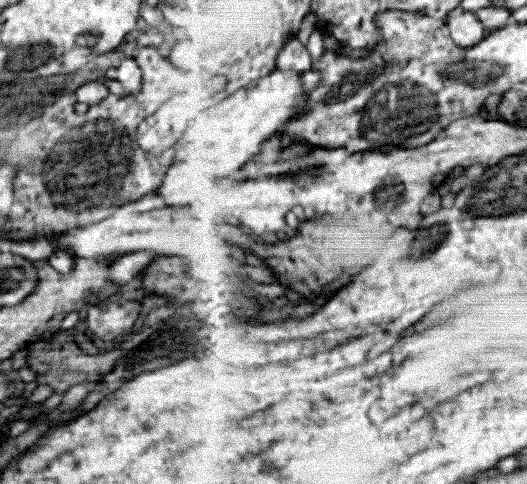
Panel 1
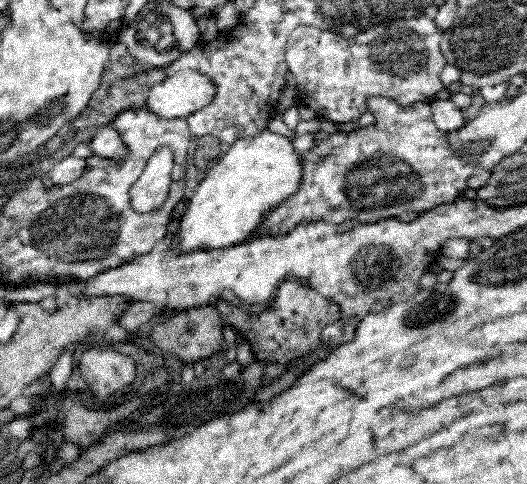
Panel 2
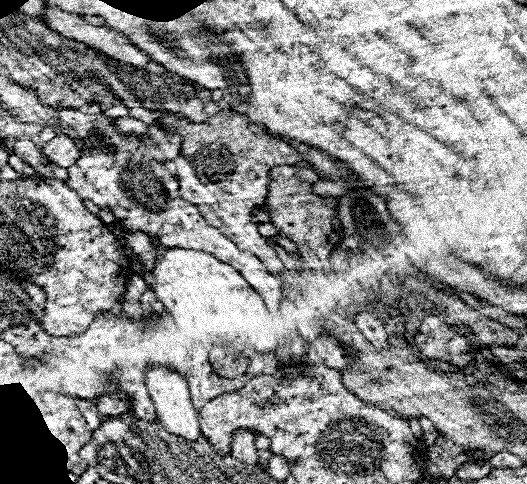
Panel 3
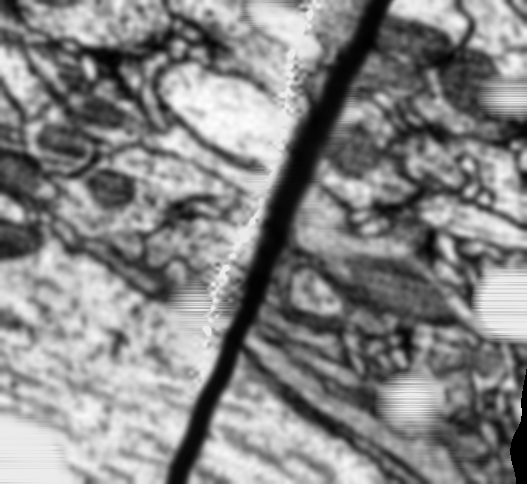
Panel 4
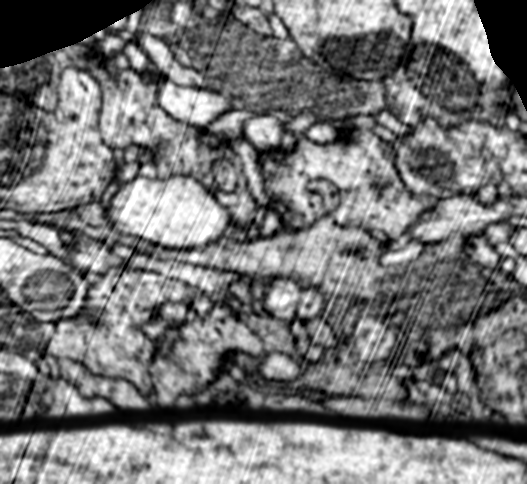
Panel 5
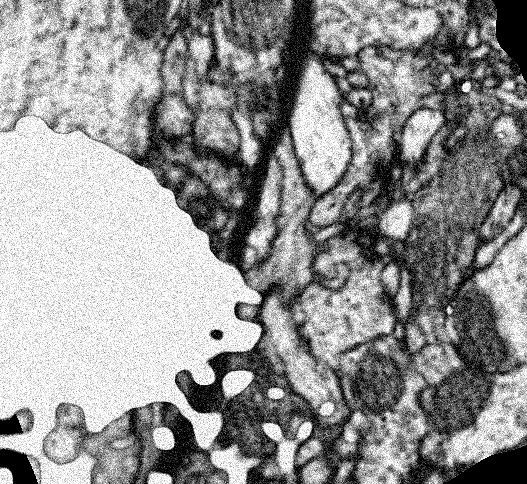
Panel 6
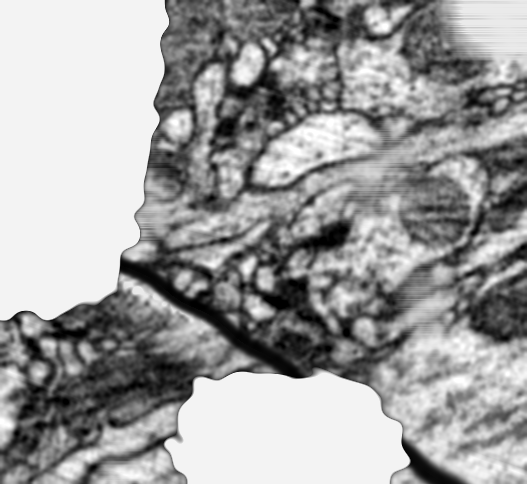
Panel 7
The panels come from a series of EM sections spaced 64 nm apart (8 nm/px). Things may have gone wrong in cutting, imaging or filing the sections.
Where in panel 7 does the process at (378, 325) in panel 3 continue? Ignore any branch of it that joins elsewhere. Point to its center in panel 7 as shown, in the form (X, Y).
(181, 281)

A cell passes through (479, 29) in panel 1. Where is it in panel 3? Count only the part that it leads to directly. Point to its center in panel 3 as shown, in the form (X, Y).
(63, 151)

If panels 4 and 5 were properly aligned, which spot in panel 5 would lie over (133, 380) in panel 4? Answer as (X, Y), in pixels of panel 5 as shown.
(197, 470)

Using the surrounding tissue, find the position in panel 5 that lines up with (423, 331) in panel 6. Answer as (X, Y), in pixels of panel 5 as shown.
(366, 105)

